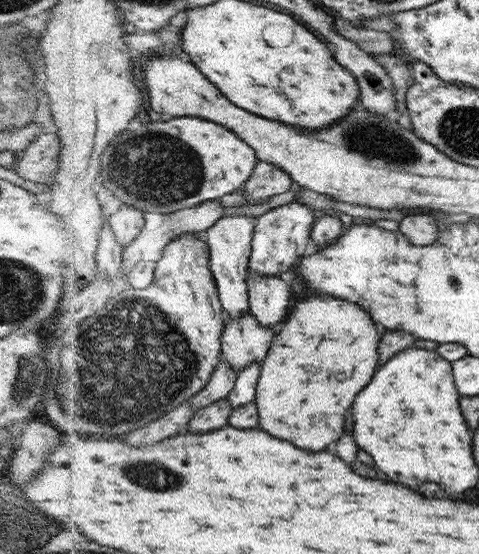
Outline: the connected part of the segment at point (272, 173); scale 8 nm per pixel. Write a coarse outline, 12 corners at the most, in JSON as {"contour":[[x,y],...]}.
{"contour":[[260,161],[245,183],[249,205],[293,189],[291,174]]}

